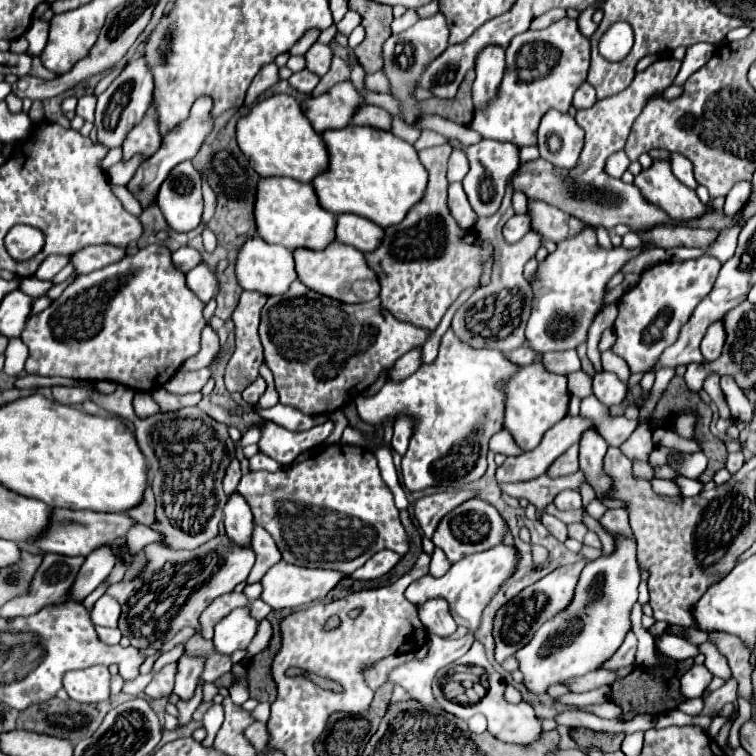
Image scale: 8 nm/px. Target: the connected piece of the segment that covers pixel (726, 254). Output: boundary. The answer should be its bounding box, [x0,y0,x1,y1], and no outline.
[694,227,742,261]

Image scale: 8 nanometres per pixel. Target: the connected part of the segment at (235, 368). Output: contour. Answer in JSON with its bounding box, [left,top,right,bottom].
[224,291,266,393]

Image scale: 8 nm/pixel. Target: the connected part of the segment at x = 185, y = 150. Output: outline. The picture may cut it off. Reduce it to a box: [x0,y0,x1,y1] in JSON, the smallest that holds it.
[130,95,216,193]

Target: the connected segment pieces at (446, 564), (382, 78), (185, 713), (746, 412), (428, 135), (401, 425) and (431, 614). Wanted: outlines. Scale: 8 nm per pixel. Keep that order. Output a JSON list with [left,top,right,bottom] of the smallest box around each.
[[429,547,450,578],[364,69,390,93],[176,687,202,727],[720,375,752,421],[414,129,450,151],[392,421,412,455],[418,598,456,637]]

